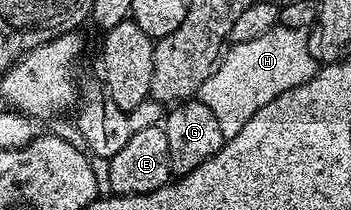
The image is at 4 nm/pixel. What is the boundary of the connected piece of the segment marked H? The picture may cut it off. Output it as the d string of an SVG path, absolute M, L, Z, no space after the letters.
M276 27L265 31L265 35L257 35L257 39L232 44L219 62L217 71L205 79L197 97L209 107L209 111L213 111L221 126L221 135L226 139L237 135L237 131L241 131L241 127L245 127L265 103L273 103L277 95L301 87L301 83L313 79L316 71L317 61L308 34L301 29Z

